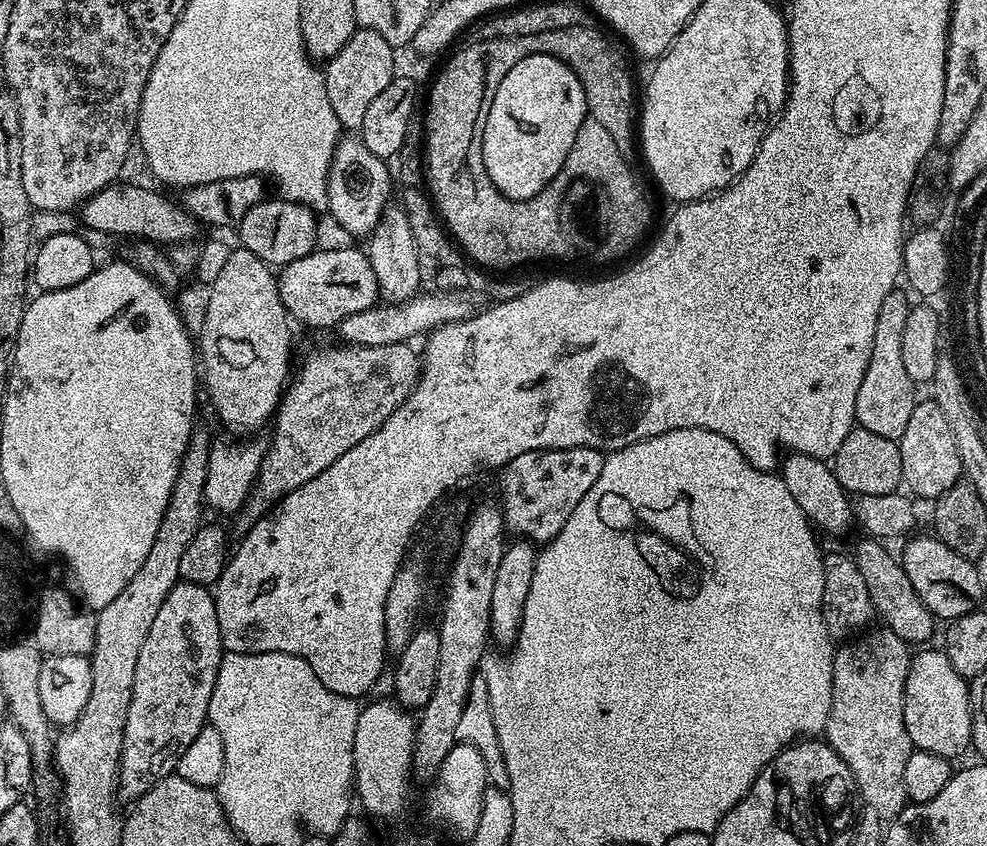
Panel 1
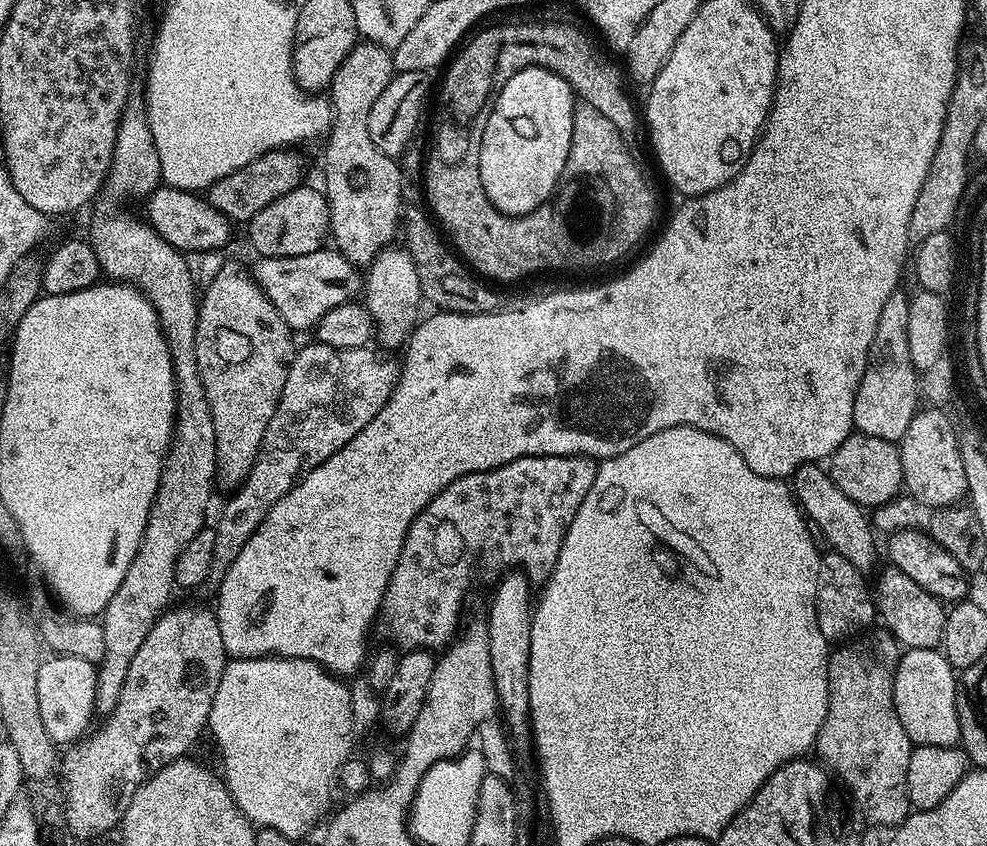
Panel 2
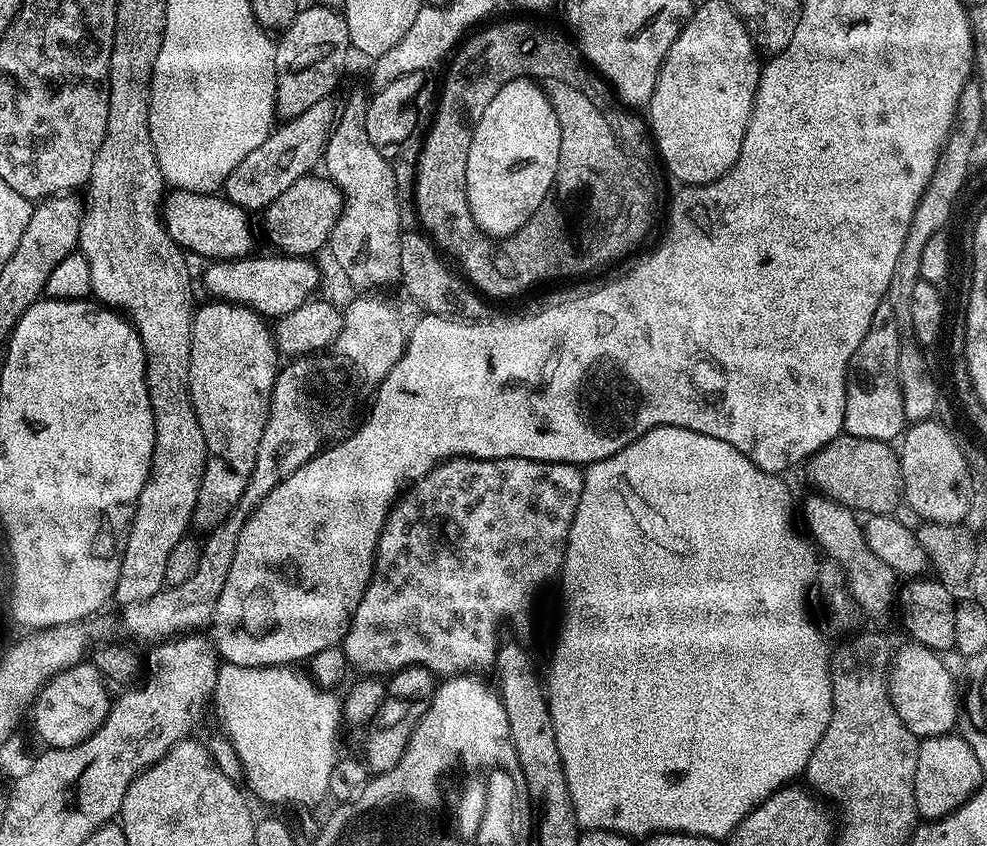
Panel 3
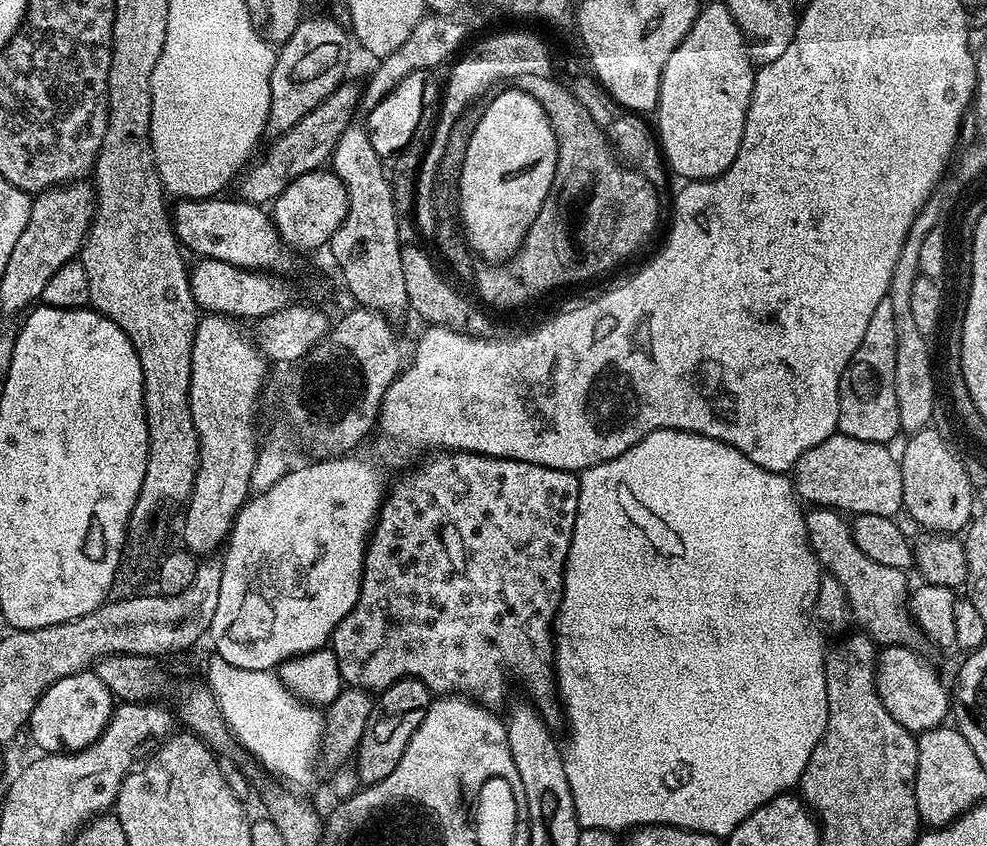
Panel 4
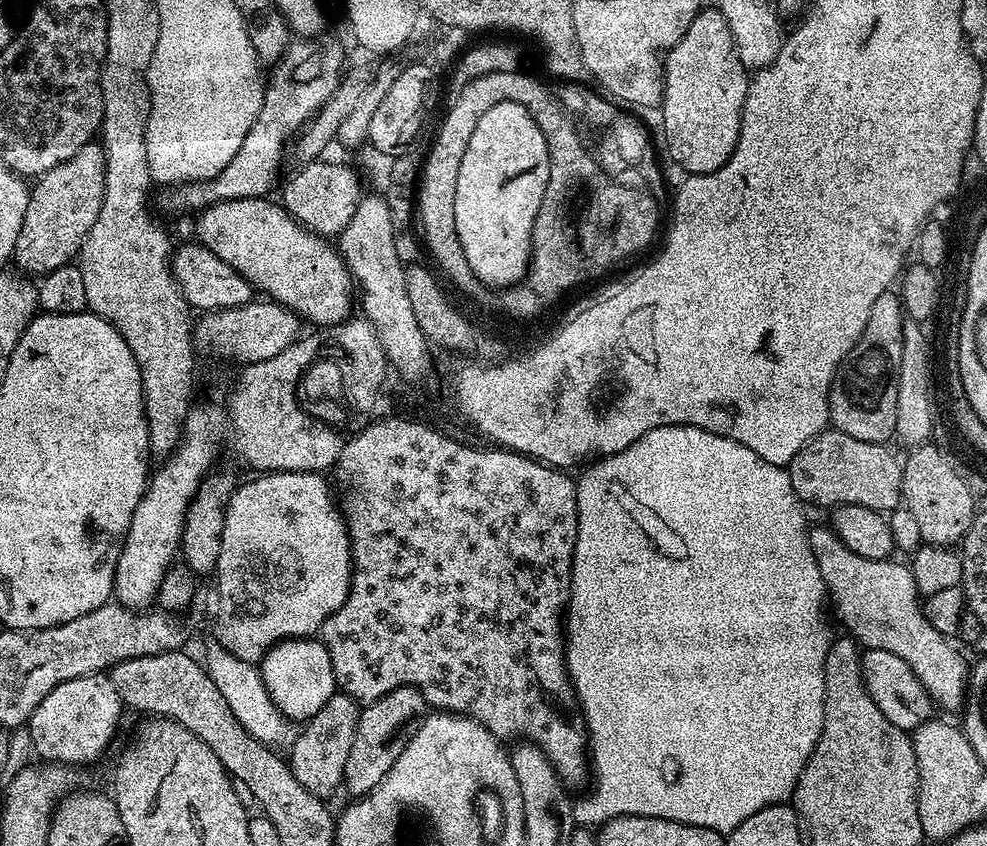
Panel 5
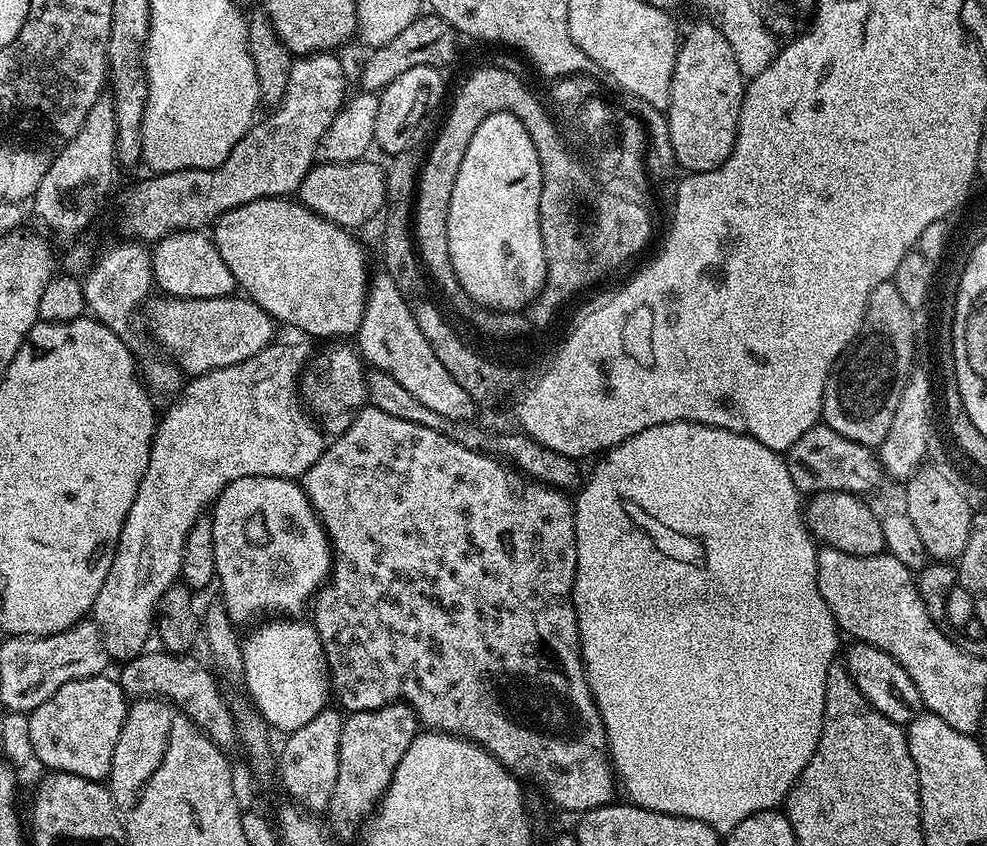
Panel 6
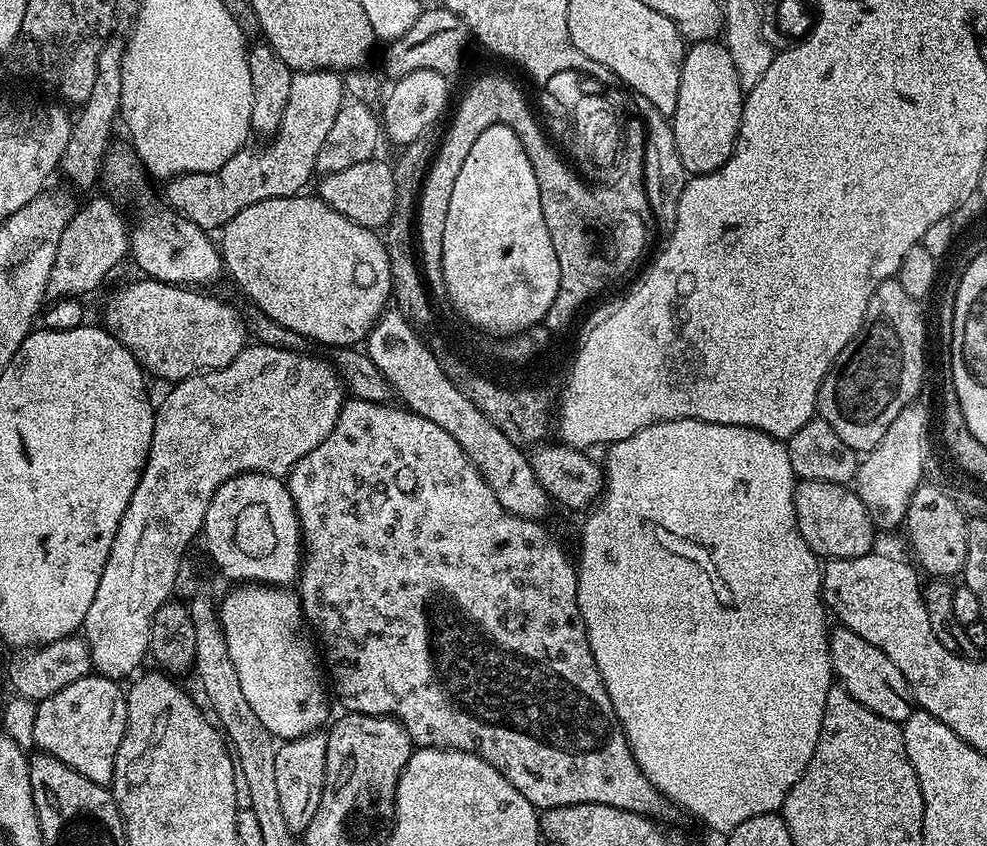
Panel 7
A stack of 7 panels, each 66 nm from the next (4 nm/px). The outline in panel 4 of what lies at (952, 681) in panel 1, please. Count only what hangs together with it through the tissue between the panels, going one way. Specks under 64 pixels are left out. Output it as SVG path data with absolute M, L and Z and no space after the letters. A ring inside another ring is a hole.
M888 646L883 649L876 657L876 693L880 695L882 698L882 706L886 706L886 710L890 710L890 718L894 718L894 722L898 722L902 725L903 728L906 729L907 732L911 732L913 734L919 734L922 732L928 732L931 728L939 728L941 725L945 723L944 720L948 716L948 696L950 700L950 692L947 692L944 689L944 684L942 681L936 677L936 672L931 668L930 665L927 664L926 661L923 660L920 656L915 656L917 653L913 651L911 648L901 648L899 646Z

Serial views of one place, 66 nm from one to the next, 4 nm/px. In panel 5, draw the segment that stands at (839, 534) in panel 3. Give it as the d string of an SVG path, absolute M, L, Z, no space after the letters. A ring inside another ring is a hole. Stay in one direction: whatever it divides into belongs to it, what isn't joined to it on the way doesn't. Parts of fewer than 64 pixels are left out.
M828 526L809 527L808 545L824 579L827 599L831 607L832 604L836 607L837 618L848 627L845 628L847 635L865 649L886 650L902 658L939 707L941 704L944 708L963 709L970 675L969 661L964 661L961 649L949 637L930 626L911 567L907 563L895 564L892 558L862 558L862 554L854 554L846 547Z

